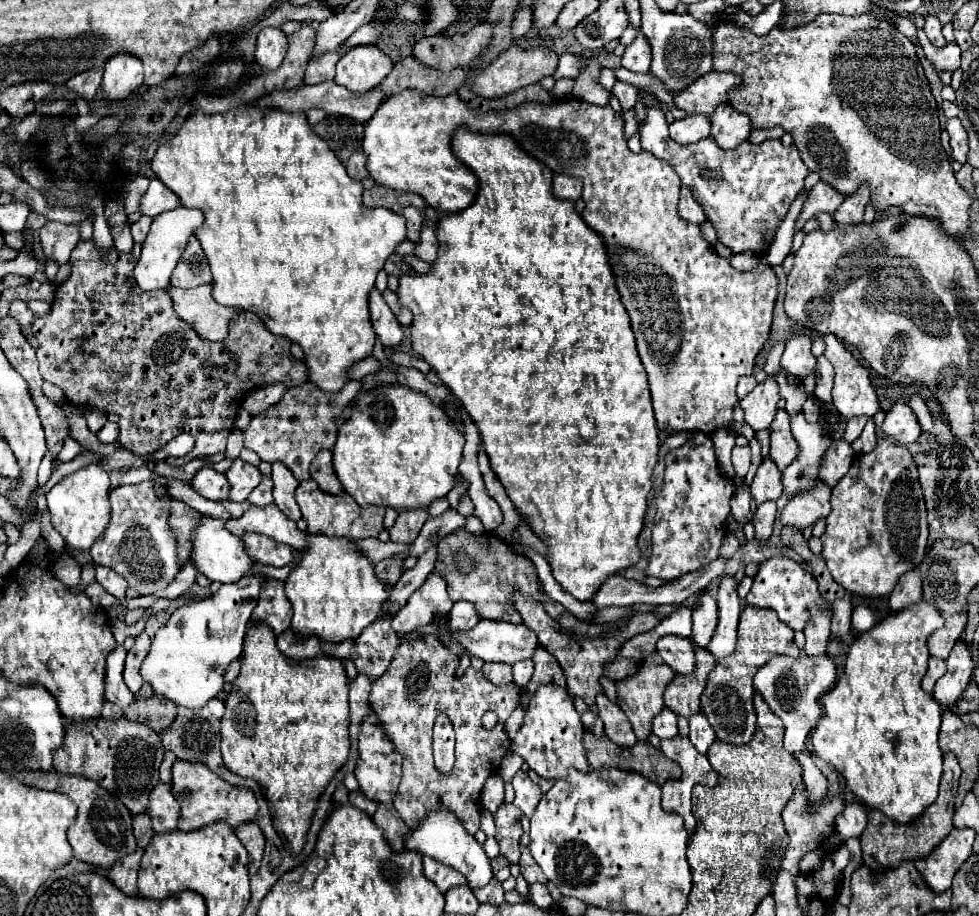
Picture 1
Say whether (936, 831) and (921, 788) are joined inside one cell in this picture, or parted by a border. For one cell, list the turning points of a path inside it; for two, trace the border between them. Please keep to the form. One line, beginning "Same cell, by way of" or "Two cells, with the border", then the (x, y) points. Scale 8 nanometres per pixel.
Two cells, with the border (890, 818), (903, 824), (912, 822), (926, 810), (928, 805), (931, 805), (936, 800), (943, 775), (943, 755)

